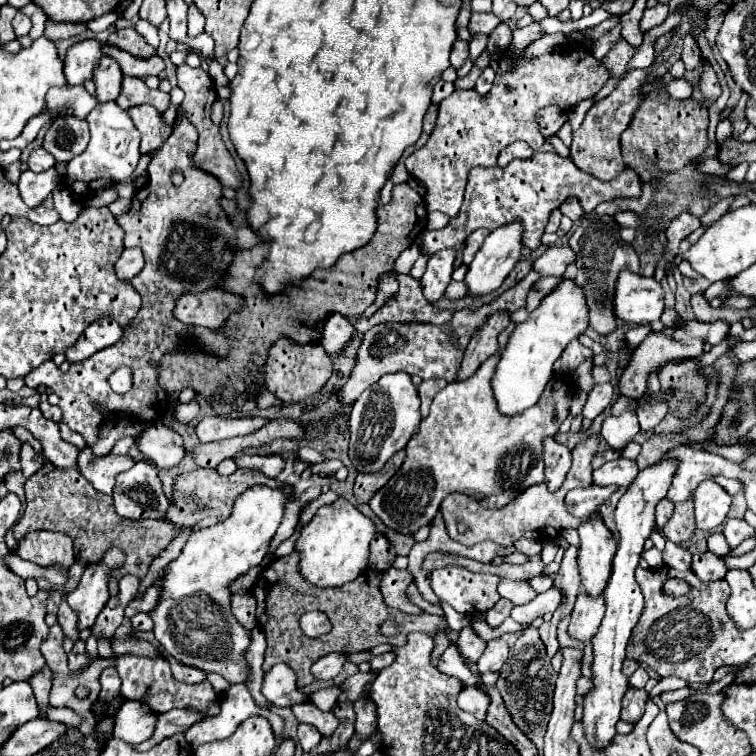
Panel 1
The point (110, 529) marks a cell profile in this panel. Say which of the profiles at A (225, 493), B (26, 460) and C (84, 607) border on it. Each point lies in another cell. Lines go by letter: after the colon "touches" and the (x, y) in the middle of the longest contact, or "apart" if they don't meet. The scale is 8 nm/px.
A: touches (174, 522)
B: touches (37, 470)
C: touches (116, 569)

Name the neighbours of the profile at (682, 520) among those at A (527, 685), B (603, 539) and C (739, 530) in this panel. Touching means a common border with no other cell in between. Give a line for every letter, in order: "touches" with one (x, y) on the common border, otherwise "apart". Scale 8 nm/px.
A: apart
B: apart
C: apart

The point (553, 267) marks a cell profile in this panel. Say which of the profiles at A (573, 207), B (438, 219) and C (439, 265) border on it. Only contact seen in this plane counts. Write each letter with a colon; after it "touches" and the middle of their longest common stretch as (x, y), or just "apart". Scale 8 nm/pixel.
A: apart
B: apart
C: apart

